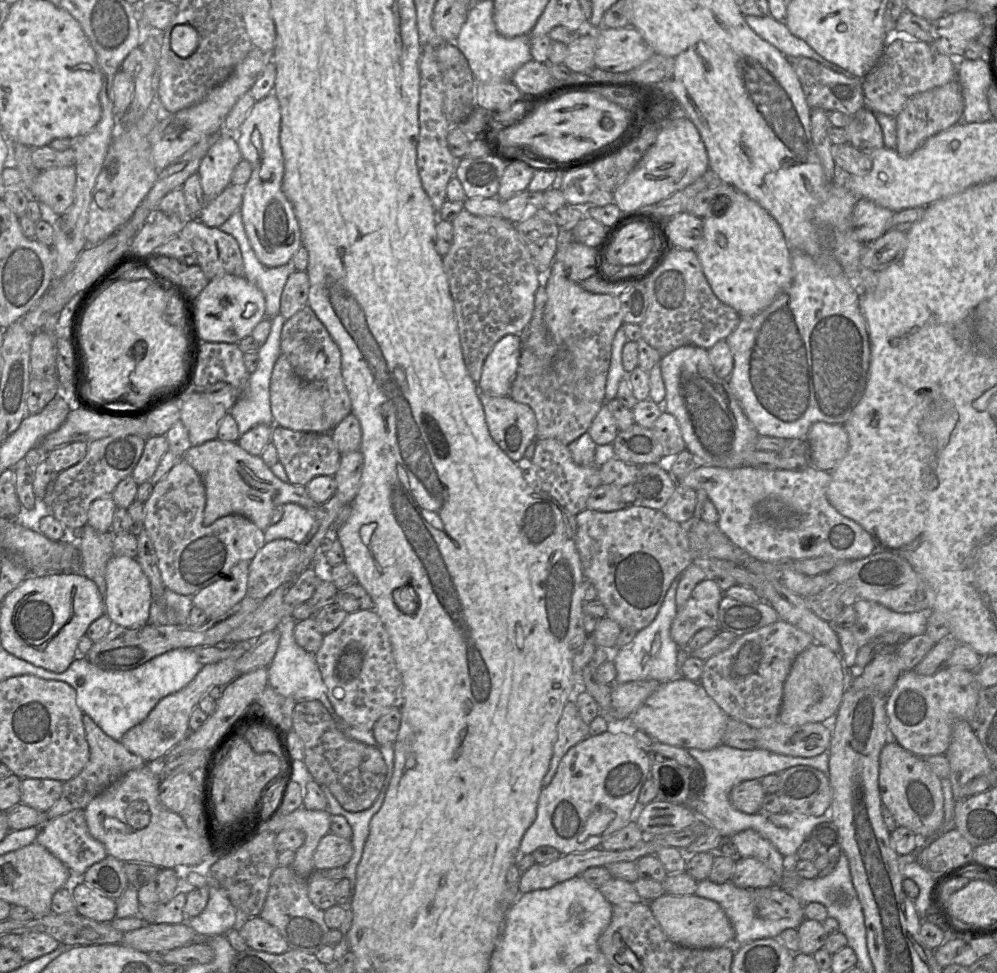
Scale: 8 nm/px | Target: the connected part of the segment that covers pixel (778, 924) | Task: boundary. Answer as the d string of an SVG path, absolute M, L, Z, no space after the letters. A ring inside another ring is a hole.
M705 879L701 882L698 882L695 895L710 899L721 906L734 929L734 944L736 946L742 946L760 939L776 938L782 931L786 929L797 929L803 920L806 919L783 918L779 920L766 920L757 917L755 915L754 890L738 888L731 881L727 881L722 884L716 884L711 882L709 879Z

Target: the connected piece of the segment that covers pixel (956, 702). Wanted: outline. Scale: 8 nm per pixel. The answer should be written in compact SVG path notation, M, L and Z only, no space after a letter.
M943 668L933 675L902 672L886 699L888 728L894 740L919 757L945 754L955 720L973 719L981 690L973 671Z

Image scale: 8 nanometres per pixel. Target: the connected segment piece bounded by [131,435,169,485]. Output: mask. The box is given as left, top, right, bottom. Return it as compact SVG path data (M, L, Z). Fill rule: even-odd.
M165 435L150 436L146 439L143 454L131 474L138 485L150 480L168 450Z

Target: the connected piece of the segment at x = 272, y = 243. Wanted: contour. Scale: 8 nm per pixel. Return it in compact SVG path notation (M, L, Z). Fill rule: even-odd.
M274 92L256 101L241 125L236 137L237 145L244 160L251 164L252 172L244 187L241 206L242 220L250 245L258 260L267 267L278 267L290 261L302 245L301 232L291 203L282 191L284 175L284 158L280 144L281 111L278 98Z

